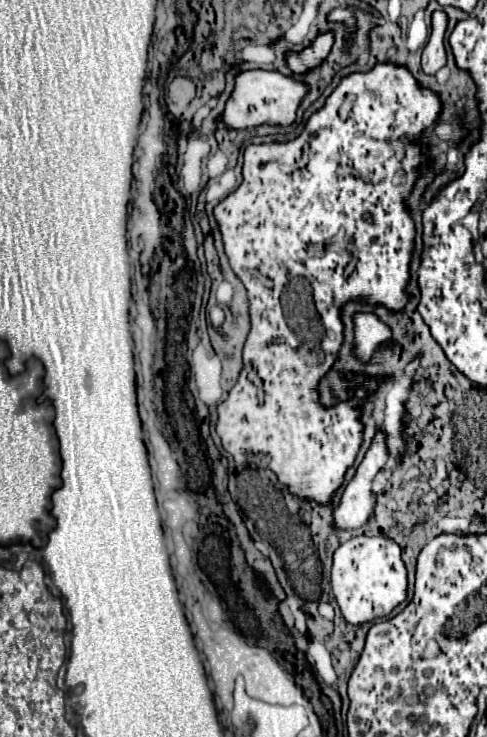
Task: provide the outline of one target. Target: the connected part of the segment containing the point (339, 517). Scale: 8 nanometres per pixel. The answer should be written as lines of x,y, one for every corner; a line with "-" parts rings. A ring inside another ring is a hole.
376,432
372,446
362,458
354,478
346,484
340,502
334,506
332,526
336,530
362,528
370,520
376,508
376,500
372,494
372,482
386,462
388,462
386,436
382,432

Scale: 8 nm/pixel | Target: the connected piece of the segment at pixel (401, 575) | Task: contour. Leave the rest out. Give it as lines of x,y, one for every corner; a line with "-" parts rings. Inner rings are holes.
354,536
348,542
340,544
334,552
334,564
332,564
332,592
336,596
336,602
342,610
342,616
348,624
366,624
376,618
386,618
396,606
400,606
408,596
408,572
404,566
404,560
400,556
400,546
388,538
388,536

